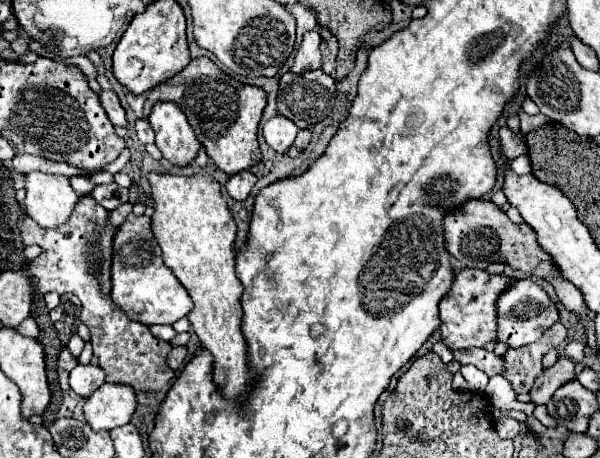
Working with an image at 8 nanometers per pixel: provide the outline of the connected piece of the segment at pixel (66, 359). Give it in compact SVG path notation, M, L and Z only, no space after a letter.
M67 347L61 349L61 355L57 359L57 375L59 375L59 385L63 391L69 389L69 371L77 365L77 357L71 355L71 351Z

